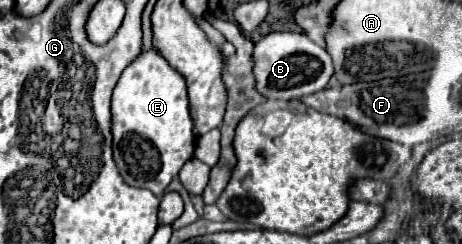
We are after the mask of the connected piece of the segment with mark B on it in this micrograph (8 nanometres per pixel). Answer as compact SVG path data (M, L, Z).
M303 33L265 35L261 41L255 43L251 59L253 59L255 89L265 99L283 99L283 101L301 99L305 95L321 91L333 73L331 57L327 57L327 51L309 41Z

